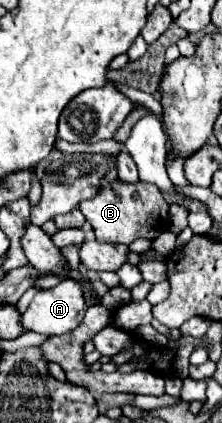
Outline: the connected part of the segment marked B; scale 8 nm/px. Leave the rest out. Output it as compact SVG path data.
M123 180L111 182L111 186L101 186L95 198L85 200L77 206L87 222L93 226L93 232L99 242L121 242L131 244L137 238L157 238L163 230L167 230L169 204L155 184L135 182L123 184Z

